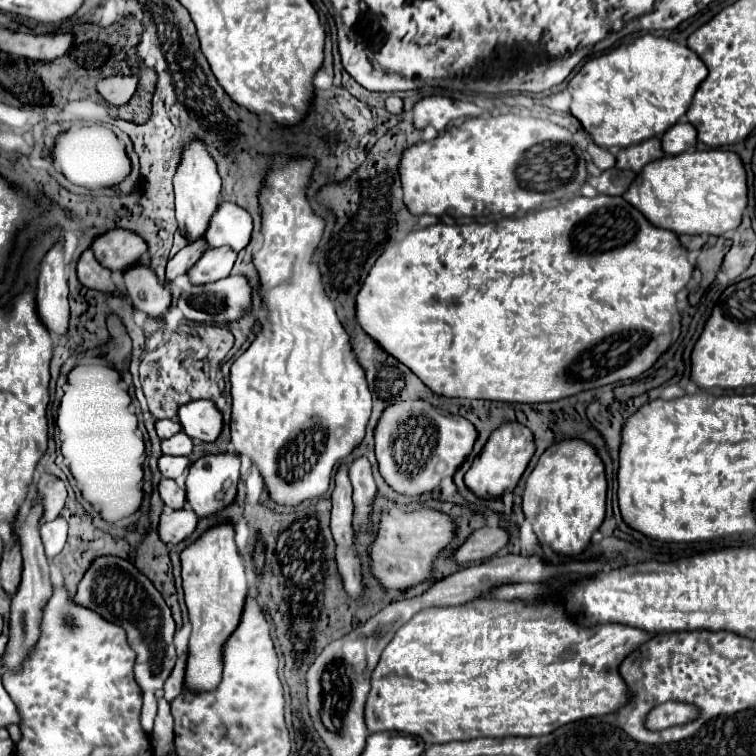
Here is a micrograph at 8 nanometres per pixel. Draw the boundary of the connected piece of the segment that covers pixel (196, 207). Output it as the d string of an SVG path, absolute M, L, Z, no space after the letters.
M193 137L181 153L181 161L173 175L173 189L175 189L175 209L177 209L177 223L179 231L193 241L193 237L203 237L205 229L209 227L209 217L213 209L217 209L217 201L221 195L221 177L217 173L217 163L207 151L207 145Z

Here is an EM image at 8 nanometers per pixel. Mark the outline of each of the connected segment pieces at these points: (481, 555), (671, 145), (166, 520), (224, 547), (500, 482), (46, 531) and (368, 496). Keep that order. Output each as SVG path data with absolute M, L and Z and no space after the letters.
M481 527L469 535L469 539L455 551L455 561L467 567L471 561L489 559L509 541L509 533L503 527Z
M677 123L663 135L663 151L669 155L677 155L681 151L689 151L697 145L697 131L691 123Z
M181 507L175 511L163 511L159 515L159 525L157 525L157 533L159 539L167 545L177 545L179 541L183 541L187 535L193 533L197 525L197 515L193 509Z
M231 521L217 523L191 541L181 553L181 577L189 621L193 625L189 639L189 657L185 685L193 691L215 689L221 681L221 645L233 633L241 617L241 605L247 595L247 575L237 551Z
M503 423L489 435L489 441L485 443L483 451L475 457L471 469L465 473L465 485L475 495L485 499L501 497L507 489L513 489L519 483L533 453L535 453L535 441L531 429L521 423Z
M57 517L51 523L45 523L41 527L41 537L43 537L43 543L45 543L45 555L49 559L53 559L63 549L65 539L67 539L65 519L63 517Z
M357 457L349 467L349 477L353 485L353 503L355 503L353 523L361 527L361 531L371 533L371 529L367 527L367 515L371 511L373 495L377 493L373 473L371 473L371 463L365 457Z

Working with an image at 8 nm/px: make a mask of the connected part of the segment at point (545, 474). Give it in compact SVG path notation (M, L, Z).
M561 439L539 457L527 477L523 511L539 543L547 543L563 555L577 555L589 545L591 535L605 519L605 493L605 465L595 447L583 439Z

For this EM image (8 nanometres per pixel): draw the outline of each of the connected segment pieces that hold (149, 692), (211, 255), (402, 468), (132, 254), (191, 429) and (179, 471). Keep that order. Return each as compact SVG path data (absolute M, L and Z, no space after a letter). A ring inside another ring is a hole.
M103 555L103 557L93 559L89 569L85 571L83 579L77 585L77 595L73 597L73 603L99 613L109 623L115 623L125 629L127 643L137 653L135 679L137 679L139 687L143 689L141 727L145 729L147 735L151 735L153 719L157 713L155 691L163 689L165 677L169 677L169 673L177 661L177 653L173 647L175 621L173 621L171 611L165 605L161 593L131 561L113 557L113 555ZM153 647L155 647L155 661L153 661Z
M227 245L217 247L217 249L209 247L201 255L201 259L193 267L189 267L187 275L193 285L205 285L205 283L219 281L231 273L235 257L237 257L237 253Z
M423 399L393 403L381 413L375 427L375 455L383 479L399 493L421 495L437 489L443 477L453 475L475 443L475 427L461 415L445 413Z
M109 229L101 237L95 237L91 249L97 261L113 271L119 271L129 265L129 261L137 261L137 257L145 257L147 245L145 241L127 229Z
M191 401L181 405L179 423L183 431L201 441L215 441L223 427L223 415L217 411L213 401Z
M171 455L159 457L159 471L163 477L177 479L185 473L187 467L189 467L189 457L171 457Z

